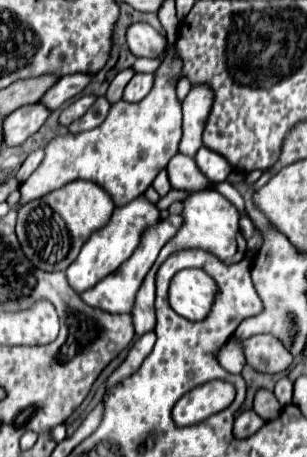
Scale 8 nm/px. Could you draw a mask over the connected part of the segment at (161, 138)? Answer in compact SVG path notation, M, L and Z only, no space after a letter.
M170 48L154 72L154 86L150 94L142 102L130 104L118 100L110 106L106 120L94 130L52 138L44 148L46 156L40 162L38 170L34 170L34 174L20 186L22 198L18 206L38 200L78 178L102 184L116 206L128 204L134 198L142 196L158 172L164 170L168 160L178 152L178 142L182 138L182 104L176 96L178 76L180 58L176 50Z

